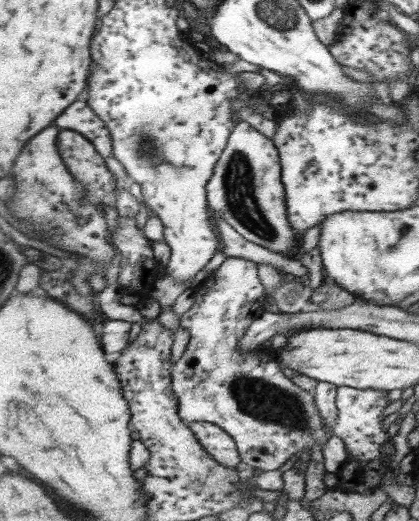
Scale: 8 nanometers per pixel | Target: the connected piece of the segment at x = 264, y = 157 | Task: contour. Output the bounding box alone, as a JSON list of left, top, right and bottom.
[207,122,300,252]

